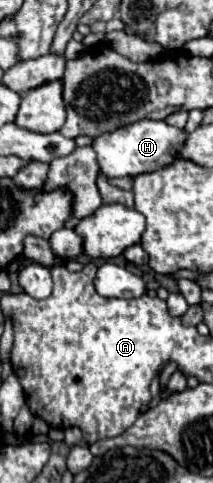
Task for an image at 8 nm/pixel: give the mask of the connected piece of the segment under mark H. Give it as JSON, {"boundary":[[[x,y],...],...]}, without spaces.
{"boundary":[[[139,120],[137,124],[129,124],[109,134],[101,134],[93,140],[93,148],[97,152],[99,168],[109,178],[119,176],[139,176],[145,172],[155,172],[173,164],[175,156],[181,152],[181,144],[187,140],[187,132],[183,128],[173,128],[165,124],[165,120]]]}

